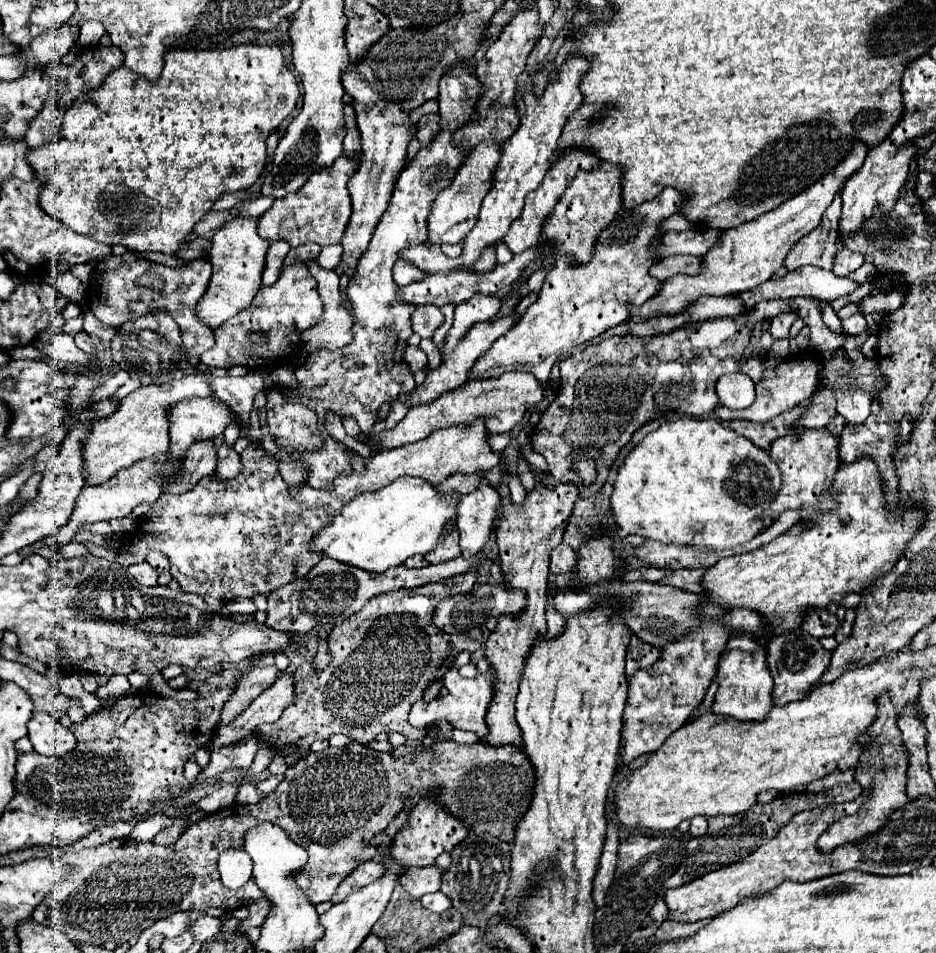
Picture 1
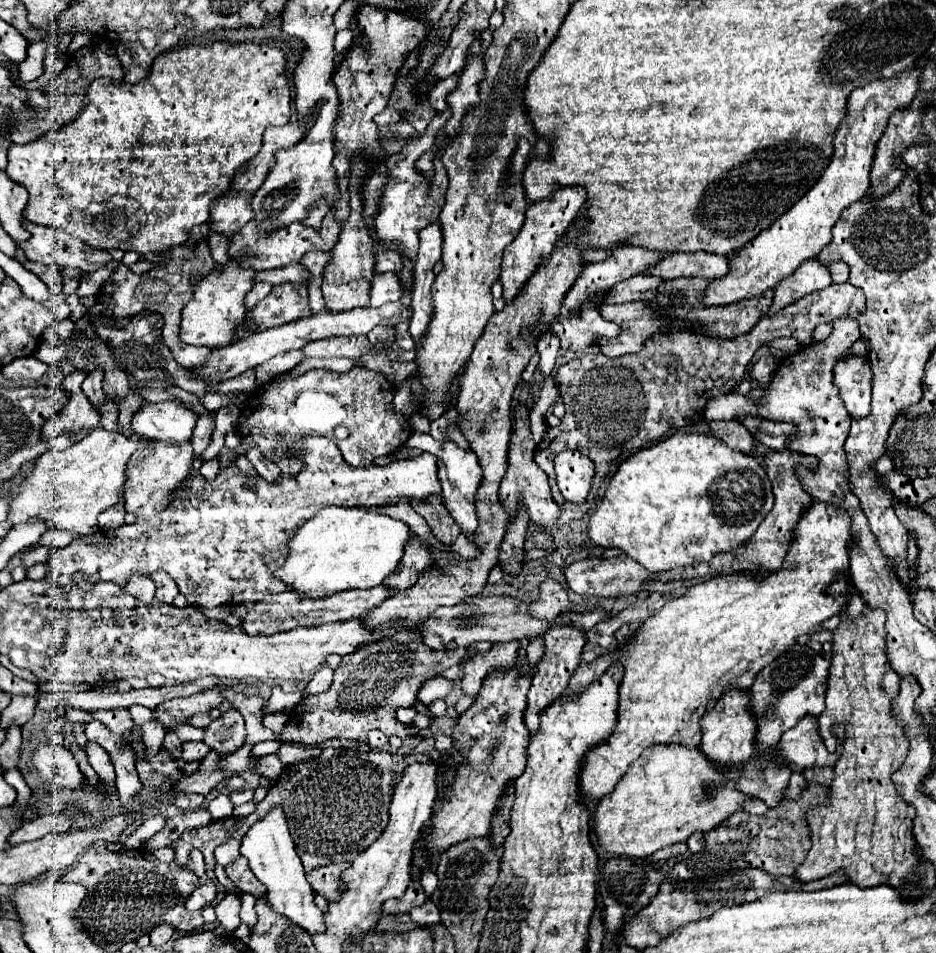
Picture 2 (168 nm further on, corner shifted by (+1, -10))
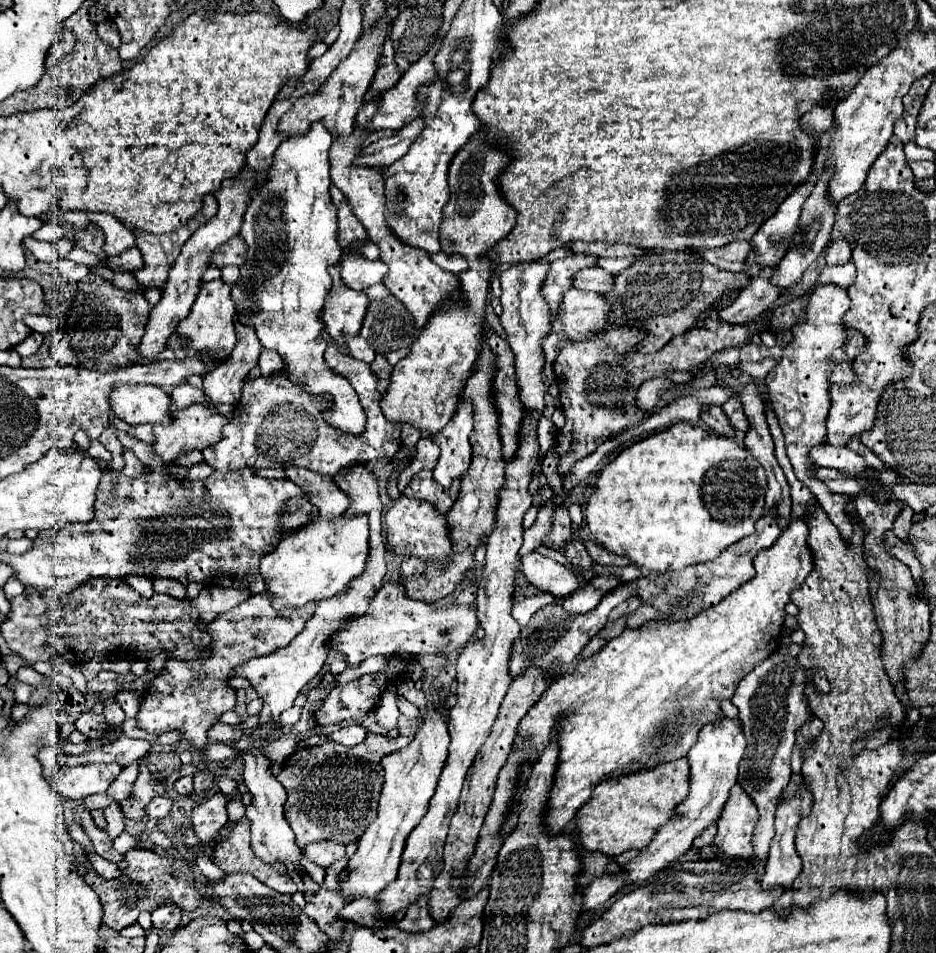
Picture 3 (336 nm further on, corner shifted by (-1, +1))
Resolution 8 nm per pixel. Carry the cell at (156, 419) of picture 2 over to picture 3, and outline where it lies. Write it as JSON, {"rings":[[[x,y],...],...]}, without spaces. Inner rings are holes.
{"rings":[[[125,385],[115,387],[109,395],[109,405],[115,417],[129,425],[169,425],[171,399],[159,387],[137,387]]]}

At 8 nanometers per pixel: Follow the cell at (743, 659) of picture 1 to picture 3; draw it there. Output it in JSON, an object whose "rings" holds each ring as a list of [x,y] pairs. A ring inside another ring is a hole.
{"rings":[[[721,719],[713,725],[705,725],[699,731],[699,741],[691,747],[687,761],[689,761],[689,795],[687,799],[677,807],[677,815],[665,825],[657,829],[657,835],[651,839],[651,843],[639,851],[637,857],[627,861],[621,869],[621,873],[609,877],[603,875],[599,879],[593,879],[589,885],[581,887],[581,911],[597,911],[609,901],[621,887],[631,885],[631,883],[641,883],[655,875],[657,871],[665,869],[669,863],[677,861],[693,843],[697,835],[701,835],[711,823],[719,819],[721,807],[725,799],[729,797],[731,787],[737,783],[737,771],[739,771],[739,761],[743,759],[745,751],[745,737],[741,733],[741,723],[739,719]]]}

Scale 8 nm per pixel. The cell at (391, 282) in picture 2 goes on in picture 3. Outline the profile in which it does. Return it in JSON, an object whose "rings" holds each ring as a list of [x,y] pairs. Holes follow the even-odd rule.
{"rings":[[[343,253],[339,259],[341,265],[341,279],[343,283],[353,291],[363,291],[375,283],[381,283],[381,279],[387,273],[387,265],[383,261],[369,261],[357,255]]]}

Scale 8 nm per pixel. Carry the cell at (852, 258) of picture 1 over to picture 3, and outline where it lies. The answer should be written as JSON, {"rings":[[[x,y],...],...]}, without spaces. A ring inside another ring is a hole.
{"rings":[[[833,239],[825,253],[827,265],[839,265],[847,263],[851,259],[851,243],[847,239]]]}

